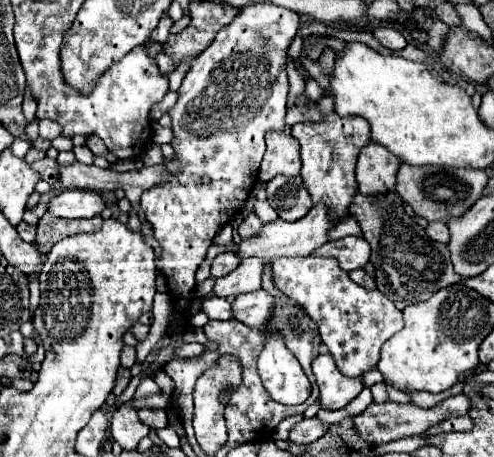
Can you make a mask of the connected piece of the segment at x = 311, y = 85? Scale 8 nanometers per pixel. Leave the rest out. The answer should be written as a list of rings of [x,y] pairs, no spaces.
[[[307,77],[307,85],[305,85],[305,93],[303,95],[307,95],[307,99],[315,103],[323,95],[323,89],[317,85],[317,81],[313,81],[311,77]]]

